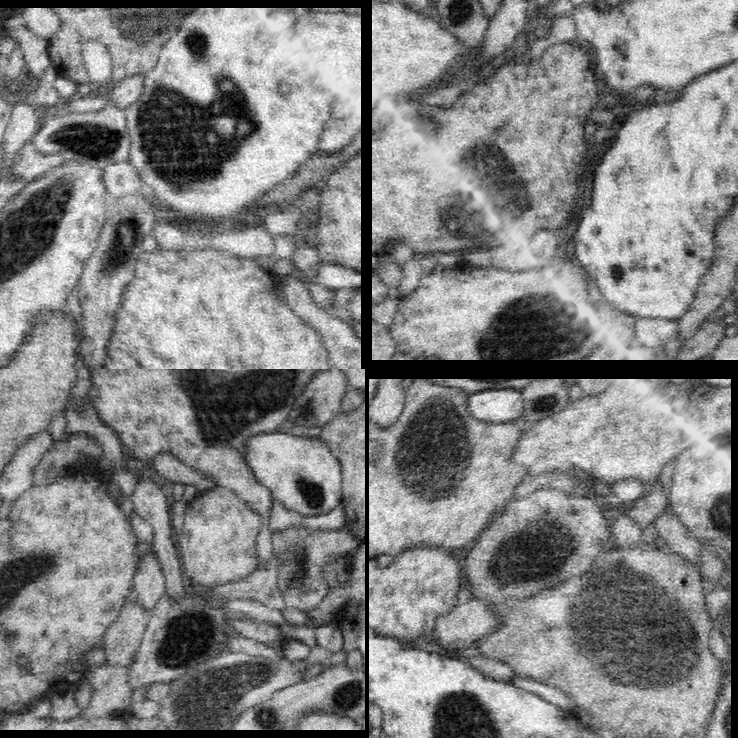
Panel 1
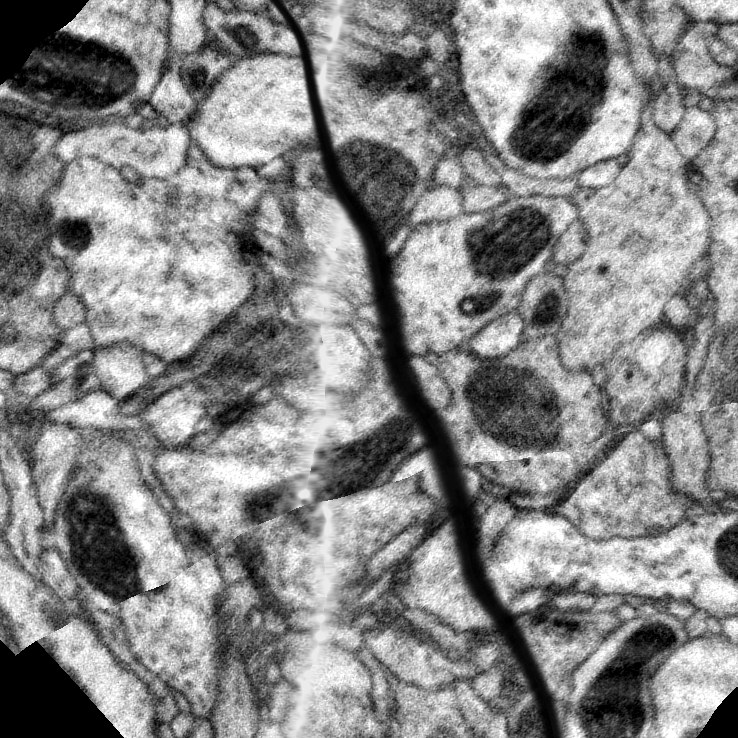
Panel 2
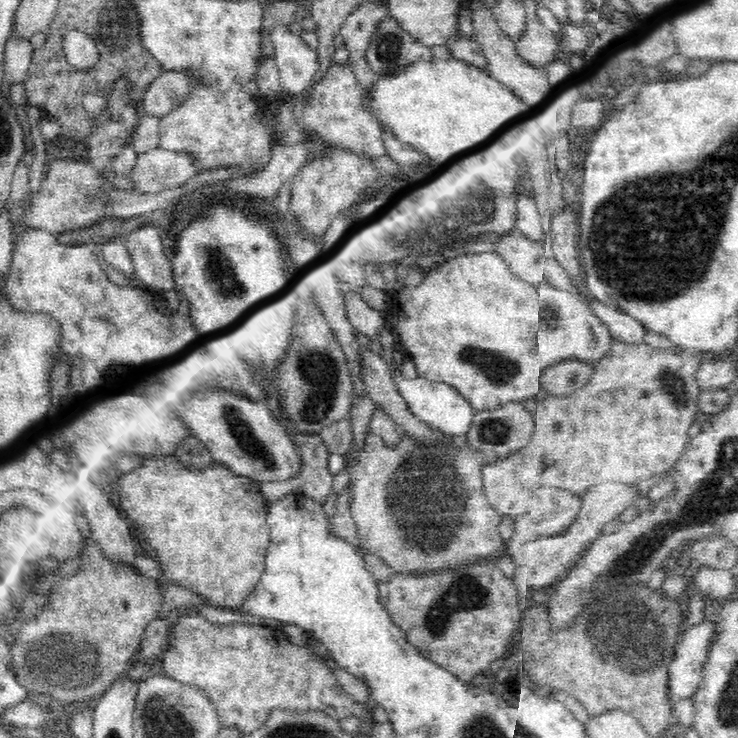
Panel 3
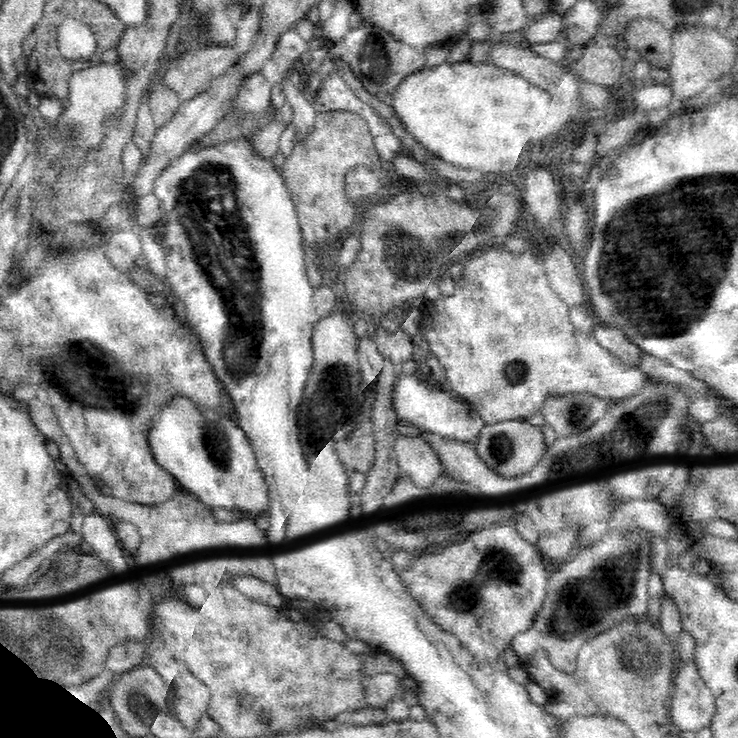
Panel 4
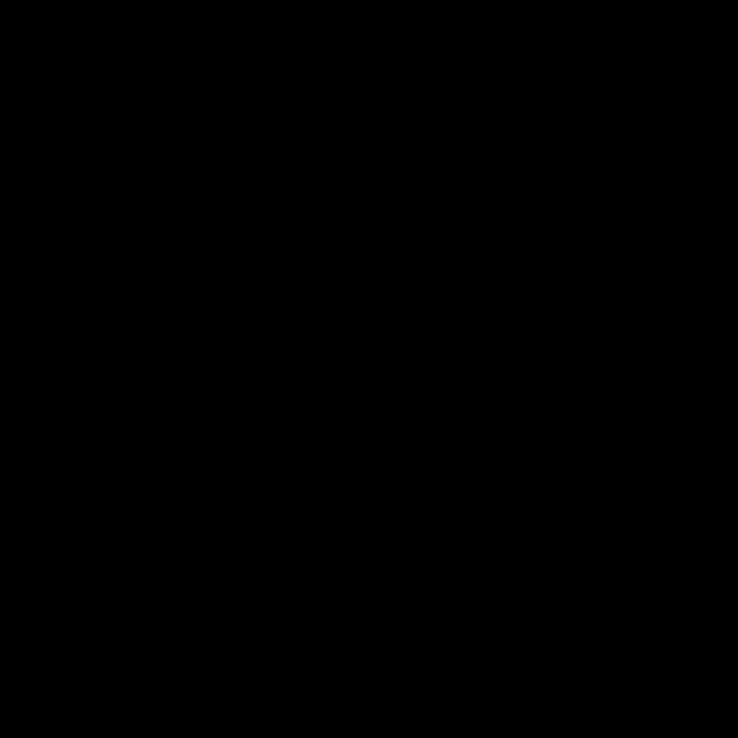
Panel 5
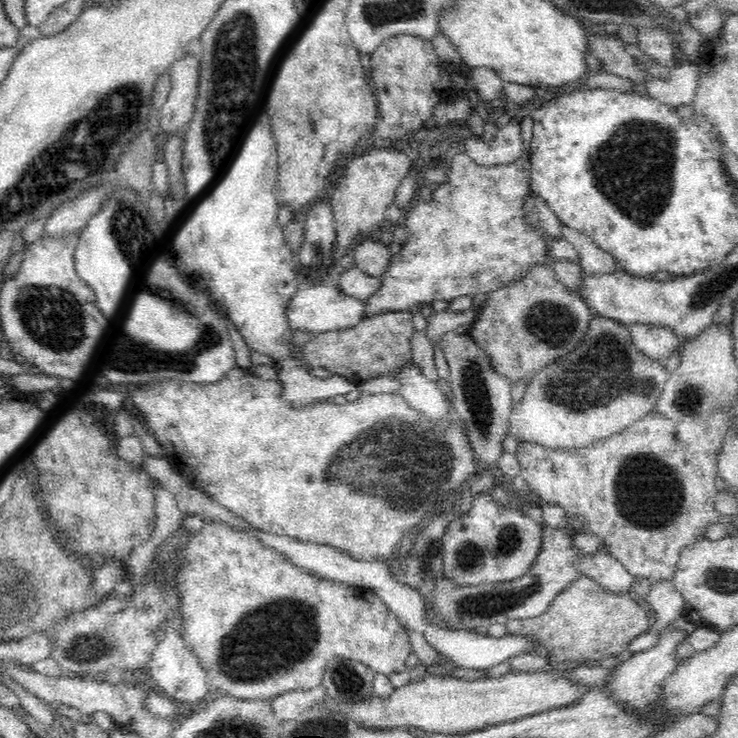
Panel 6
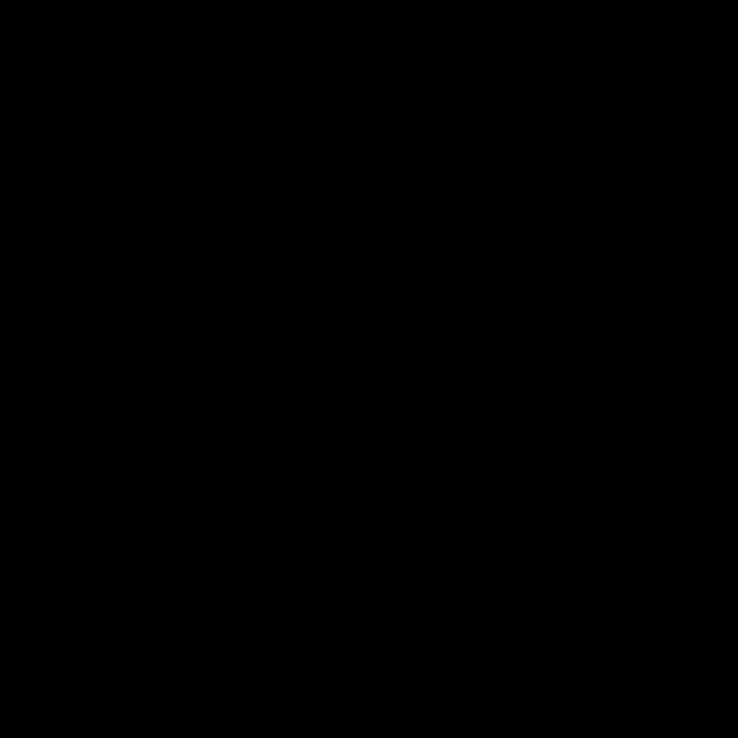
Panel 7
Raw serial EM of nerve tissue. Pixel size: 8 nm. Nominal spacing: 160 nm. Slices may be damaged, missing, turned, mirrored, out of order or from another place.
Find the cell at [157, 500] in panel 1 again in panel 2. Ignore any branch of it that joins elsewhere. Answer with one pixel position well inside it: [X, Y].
[484, 721]

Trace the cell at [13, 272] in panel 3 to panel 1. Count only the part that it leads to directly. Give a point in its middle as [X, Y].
[215, 361]

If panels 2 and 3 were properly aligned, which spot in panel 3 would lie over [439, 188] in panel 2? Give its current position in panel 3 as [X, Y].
[515, 248]

